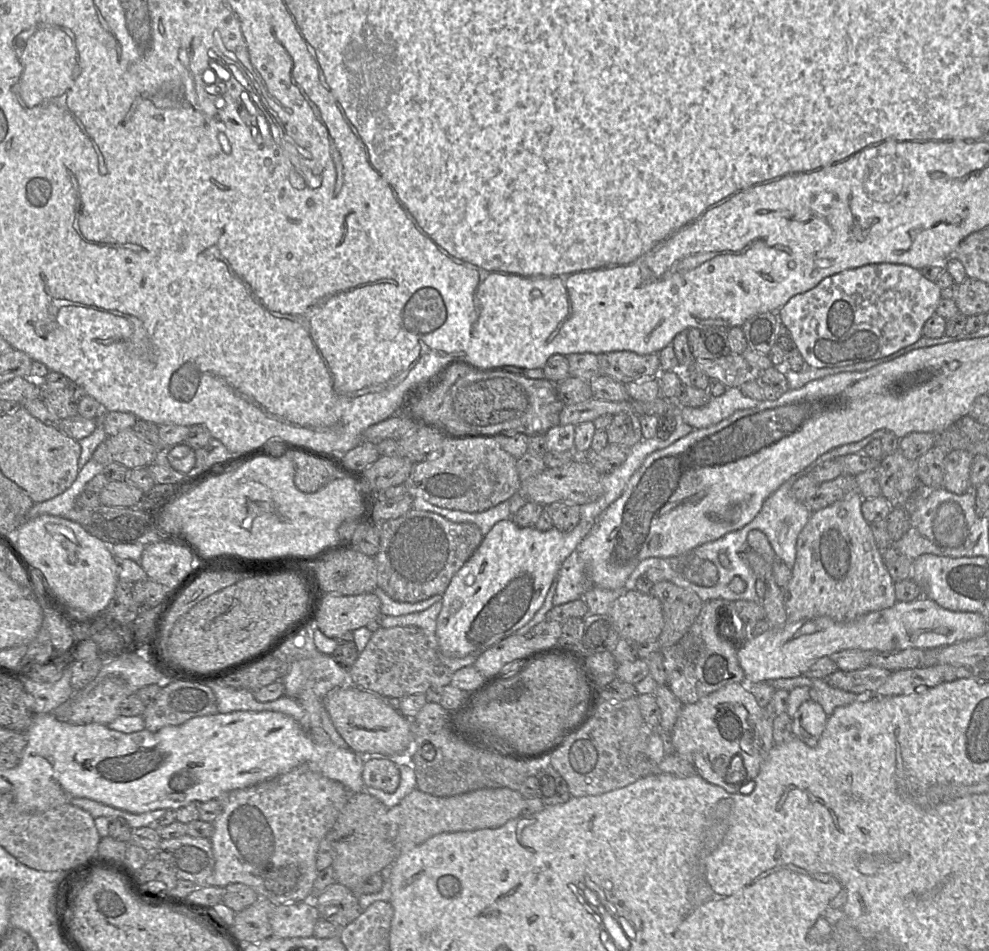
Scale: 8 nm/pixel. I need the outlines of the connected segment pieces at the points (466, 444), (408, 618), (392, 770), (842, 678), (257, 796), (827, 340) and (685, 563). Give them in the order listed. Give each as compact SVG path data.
M446 436L442 448L426 460L414 463L403 483L407 494L441 508L481 512L510 499L520 489L517 459L491 437L452 440Z
M436 602L428 609L401 616L383 616L381 626L383 628L414 626L423 630L428 644L434 650L438 650L436 636L436 622L442 609L442 602Z
M370 759L363 764L362 778L365 786L394 792L400 783L398 765L389 759Z
M867 666L853 671L837 670L824 680L831 687L870 697L891 674L885 668Z
M298 766L274 778L216 798L222 804L222 811L212 822L214 832L210 840L215 865L208 885L225 887L231 883L243 883L255 890L259 898L266 898L275 905L312 900L313 883L318 873L316 853L319 843L334 826L349 795L340 782L314 772L308 766Z
M873 263L847 269L823 279L817 286L807 292L793 296L780 309L778 316L781 324L789 331L797 349L810 368L841 367L889 356L918 341L922 337L922 328L925 322L936 313L935 311L940 298L941 288L935 282L925 278L918 269L904 264Z
M688 553L672 559L672 568L688 581L702 587L712 587L718 581L714 563Z

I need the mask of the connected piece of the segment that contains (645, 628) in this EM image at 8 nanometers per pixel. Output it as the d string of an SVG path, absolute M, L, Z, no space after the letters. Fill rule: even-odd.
M627 589L610 606L608 615L613 619L619 636L641 644L658 640L664 628L662 603L652 594Z

